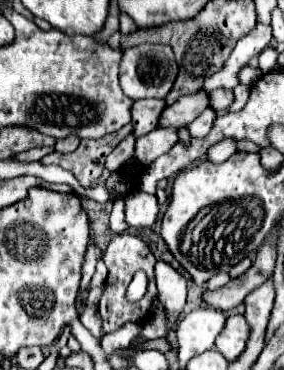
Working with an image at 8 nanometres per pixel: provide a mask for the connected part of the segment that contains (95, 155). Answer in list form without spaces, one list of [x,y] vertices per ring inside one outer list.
[[[127,124],[125,128],[121,128],[121,132],[113,132],[113,136],[103,136],[101,140],[83,140],[71,154],[51,152],[41,158],[41,164],[57,164],[73,172],[83,188],[91,188],[103,174],[105,158],[125,136],[129,136],[131,130],[131,124]]]

